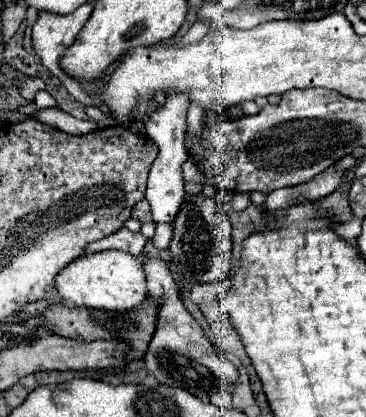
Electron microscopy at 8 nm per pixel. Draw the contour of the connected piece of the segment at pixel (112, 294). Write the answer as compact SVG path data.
M120 250L80 256L56 276L56 288L66 304L108 312L130 312L132 308L138 308L148 296L144 260Z

